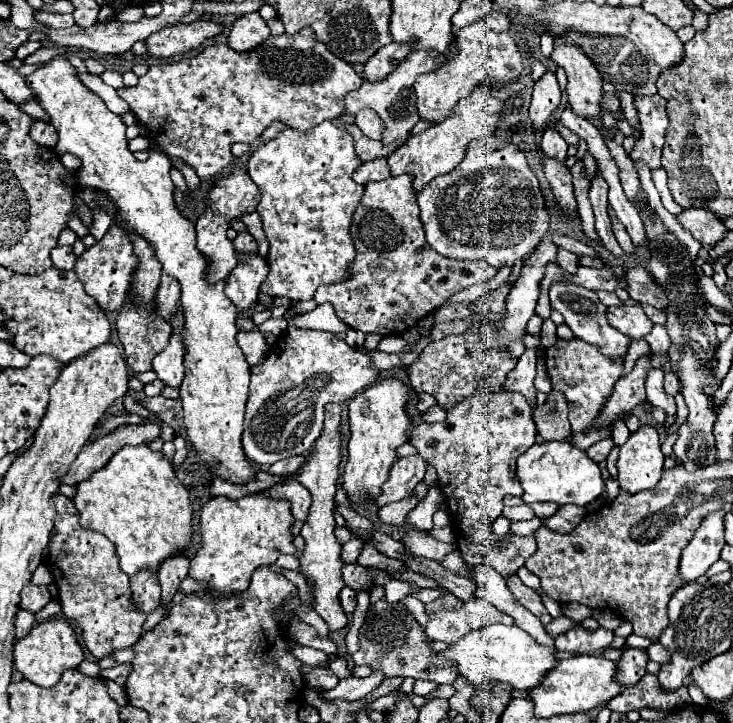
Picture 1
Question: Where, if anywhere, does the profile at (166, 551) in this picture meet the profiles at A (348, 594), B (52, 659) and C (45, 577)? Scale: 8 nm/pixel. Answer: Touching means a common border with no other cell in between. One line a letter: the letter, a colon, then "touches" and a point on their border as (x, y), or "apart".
A: apart
B: apart
C: apart

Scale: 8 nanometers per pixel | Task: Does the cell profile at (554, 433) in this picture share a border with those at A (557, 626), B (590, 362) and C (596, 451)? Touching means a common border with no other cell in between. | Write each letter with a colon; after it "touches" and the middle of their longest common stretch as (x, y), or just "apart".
A: apart
B: touches (568, 411)
C: apart

